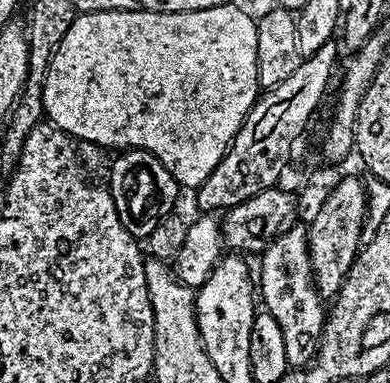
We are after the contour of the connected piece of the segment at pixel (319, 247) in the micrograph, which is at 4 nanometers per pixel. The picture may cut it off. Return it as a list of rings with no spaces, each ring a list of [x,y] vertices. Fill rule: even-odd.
[[[341,176],[340,182],[333,193],[322,204],[322,209],[307,226],[308,250],[312,260],[312,275],[316,279],[316,289],[321,298],[335,298],[342,287],[356,254],[362,248],[365,236],[364,222],[368,212],[368,194],[365,182],[356,177]],[[361,236],[361,237],[360,237]]]

